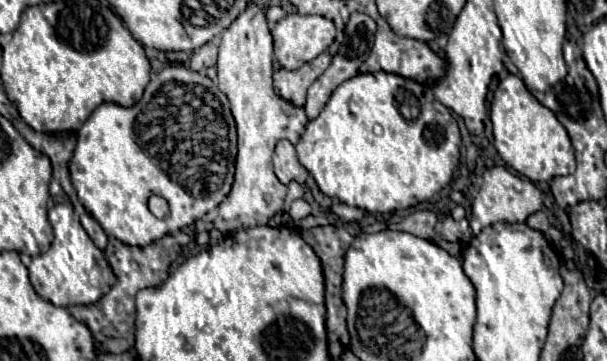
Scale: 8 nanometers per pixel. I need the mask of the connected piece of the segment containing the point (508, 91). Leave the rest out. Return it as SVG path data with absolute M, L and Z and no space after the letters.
M509 75L499 83L491 103L491 121L493 145L499 151L501 159L533 183L549 181L561 175L571 175L575 171L575 155L565 127L555 119L553 111L543 107L527 91L521 77Z

